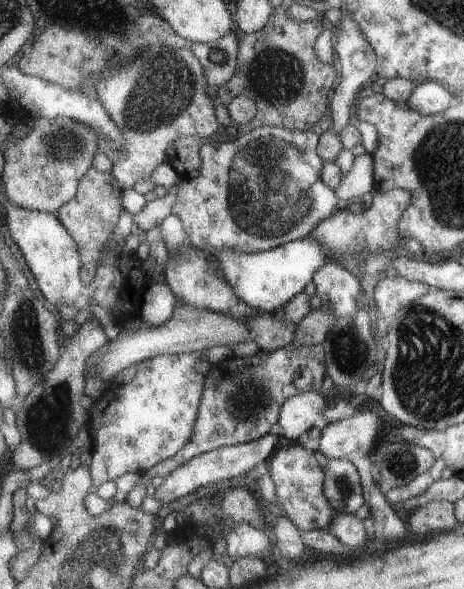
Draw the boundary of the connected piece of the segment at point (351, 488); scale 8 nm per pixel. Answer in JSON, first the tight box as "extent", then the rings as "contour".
{"extent":[324,459,366,515],"contour":[[[332,459],[324,467],[324,473],[324,493],[333,508],[354,515],[366,504],[360,472],[352,461]]]}

